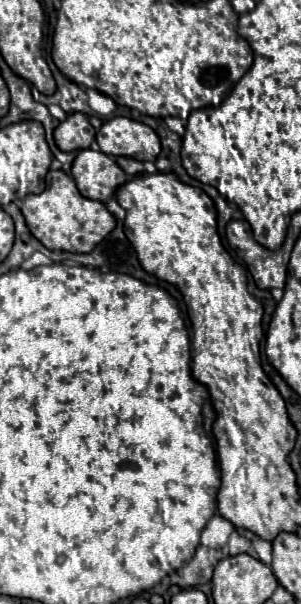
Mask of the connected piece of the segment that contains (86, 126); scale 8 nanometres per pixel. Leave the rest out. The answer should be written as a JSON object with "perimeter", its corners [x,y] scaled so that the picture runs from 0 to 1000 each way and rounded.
{"perimeter":[[[229,189],[216,202],[183,212],[183,238],[209,252],[262,252],[302,245],[316,235],[316,212],[276,189]]]}

